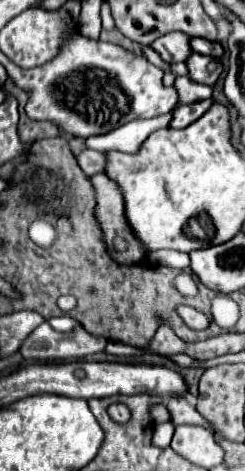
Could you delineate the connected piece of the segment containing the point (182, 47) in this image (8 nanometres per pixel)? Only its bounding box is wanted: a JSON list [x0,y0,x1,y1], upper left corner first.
[152,32,194,64]

